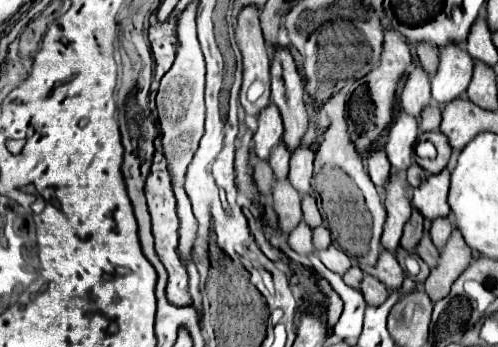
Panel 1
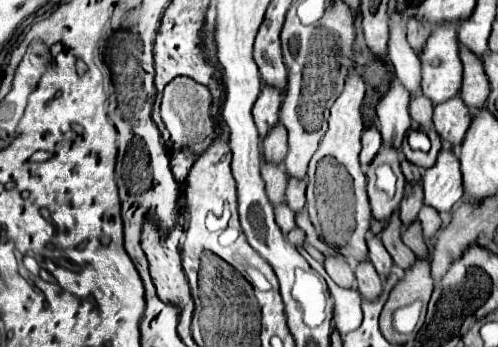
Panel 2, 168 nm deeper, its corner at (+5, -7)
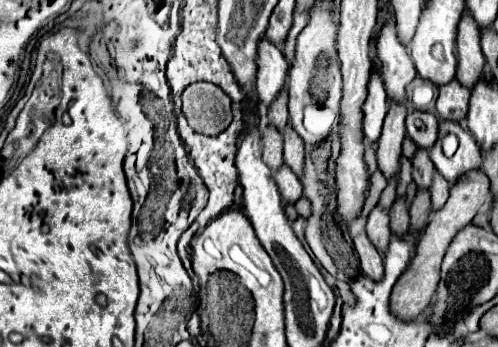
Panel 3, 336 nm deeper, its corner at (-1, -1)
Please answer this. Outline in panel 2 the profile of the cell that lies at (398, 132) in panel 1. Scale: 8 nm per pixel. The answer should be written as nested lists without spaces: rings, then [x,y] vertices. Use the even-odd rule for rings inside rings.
[[[392,77],[386,95],[376,105],[376,123],[380,127],[384,145],[394,147],[402,145],[402,139],[410,129],[410,115],[408,115],[410,99],[412,97],[402,87],[402,83],[398,83],[398,79]]]

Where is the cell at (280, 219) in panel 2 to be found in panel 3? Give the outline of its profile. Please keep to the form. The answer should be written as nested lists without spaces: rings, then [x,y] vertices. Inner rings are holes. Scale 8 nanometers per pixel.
[[[282,165],[282,169],[278,169],[274,173],[274,181],[276,181],[278,189],[280,189],[280,195],[282,195],[282,201],[284,203],[296,203],[302,197],[302,183],[290,171],[290,167]]]

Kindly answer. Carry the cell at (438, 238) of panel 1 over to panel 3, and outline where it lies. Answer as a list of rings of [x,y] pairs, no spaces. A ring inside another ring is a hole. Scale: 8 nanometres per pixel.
[[[434,173],[434,181],[432,181],[432,187],[430,187],[430,197],[432,197],[432,209],[434,211],[438,211],[446,203],[448,191],[450,191],[450,187],[444,183],[444,179],[438,173]]]

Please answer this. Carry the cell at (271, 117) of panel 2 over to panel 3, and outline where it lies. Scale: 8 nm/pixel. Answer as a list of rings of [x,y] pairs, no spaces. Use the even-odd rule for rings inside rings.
[[[260,41],[258,53],[258,75],[256,75],[256,97],[264,107],[270,107],[272,101],[280,95],[288,77],[288,61],[282,51],[268,41]]]

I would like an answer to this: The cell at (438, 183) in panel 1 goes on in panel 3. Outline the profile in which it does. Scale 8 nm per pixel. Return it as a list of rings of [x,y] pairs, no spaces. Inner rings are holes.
[[[446,121],[440,123],[440,135],[438,135],[436,145],[430,149],[430,159],[432,159],[434,167],[436,167],[436,171],[450,185],[460,181],[466,173],[480,169],[480,165],[482,165],[482,153],[478,149],[474,137],[466,129],[462,129],[460,123],[446,123]],[[448,133],[454,133],[458,137],[458,143],[460,143],[452,157],[446,157],[442,153],[442,139]]]

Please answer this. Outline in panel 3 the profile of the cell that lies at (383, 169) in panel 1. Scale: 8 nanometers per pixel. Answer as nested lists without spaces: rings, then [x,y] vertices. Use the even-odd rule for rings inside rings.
[[[372,73],[372,77],[370,77],[368,99],[362,109],[364,109],[364,135],[370,141],[370,145],[376,145],[382,135],[384,117],[388,111],[388,97],[384,93],[384,85],[382,85],[378,73]]]

